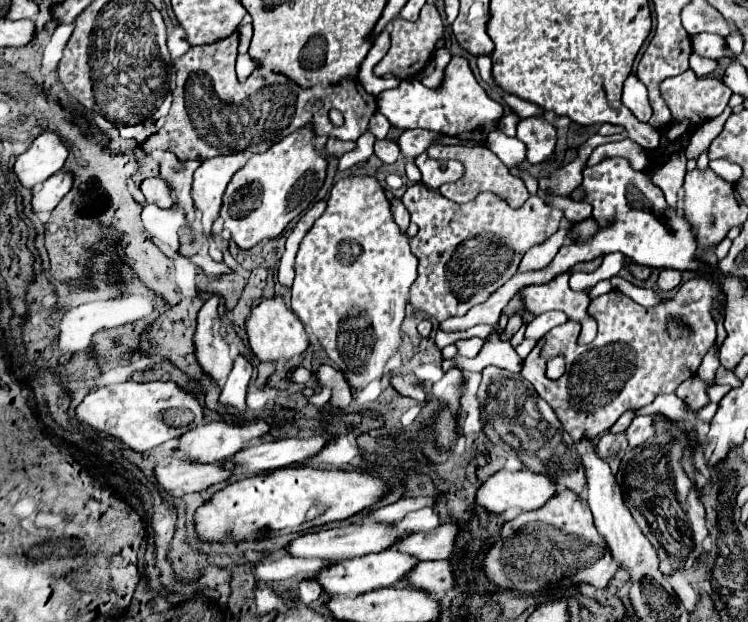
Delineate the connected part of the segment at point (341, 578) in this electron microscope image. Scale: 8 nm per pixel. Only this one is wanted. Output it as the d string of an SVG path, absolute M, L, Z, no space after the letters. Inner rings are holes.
M389 549L389 551L381 551L381 553L371 553L371 555L365 555L365 557L339 561L339 563L331 565L327 571L323 571L317 577L317 581L331 597L337 597L337 595L353 597L353 595L361 595L361 593L367 593L367 591L383 589L383 587L401 585L417 563L419 563L417 557L401 553L397 549Z

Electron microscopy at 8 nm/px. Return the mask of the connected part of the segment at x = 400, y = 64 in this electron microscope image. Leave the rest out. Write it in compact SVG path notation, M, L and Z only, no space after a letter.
M429 3L421 9L421 15L417 21L393 21L391 23L391 47L389 47L387 55L375 67L375 73L379 77L393 75L397 79L417 77L417 73L421 73L421 69L425 69L425 65L431 61L435 43L441 35L443 35L443 19L441 19L437 7L429 5Z

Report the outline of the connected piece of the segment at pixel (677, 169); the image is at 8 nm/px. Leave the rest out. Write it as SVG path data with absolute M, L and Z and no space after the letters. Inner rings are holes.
M683 149L675 151L669 157L669 161L651 177L653 183L657 187L661 187L661 191L665 193L667 203L673 205L673 207L677 205L677 193L683 187L683 179L685 179L685 171L687 171L685 169L685 161L687 161L685 151Z

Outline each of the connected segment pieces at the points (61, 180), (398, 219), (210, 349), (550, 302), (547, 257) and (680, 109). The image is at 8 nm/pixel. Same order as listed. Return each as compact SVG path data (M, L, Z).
M63 167L33 191L33 211L35 213L53 211L57 203L69 193L71 187L73 187L73 173L67 167Z
M395 197L393 199L393 203L391 203L391 207L393 207L393 215L395 215L395 223L405 231L407 229L407 225L409 225L409 211L403 207L403 201L399 199L399 197Z
M213 295L197 315L197 333L195 333L195 355L201 367L219 383L223 385L231 367L233 359L229 355L229 343L221 331L223 321L219 317L219 295Z
M559 275L553 283L525 287L521 291L525 295L525 309L533 315L541 315L549 309L559 309L567 313L569 319L577 319L583 329L579 335L579 343L591 343L597 333L597 323L589 317L589 291L573 291L569 287L569 275Z
M563 219L557 233L553 233L541 245L537 245L535 249L531 249L531 251L525 253L525 257L523 257L521 265L519 265L519 271L525 273L525 271L533 271L533 269L547 267L553 261L553 257L557 255L557 251L565 245L565 237L567 237L567 231L571 229L571 225L573 225L573 221Z
M691 69L685 71L683 75L665 79L661 83L661 93L665 95L665 101L669 103L673 119L681 119L681 117L689 117L691 119L691 131L695 131L705 121L715 119L719 113L723 113L723 109L727 107L727 101L731 97L731 89L725 87L723 81L711 79L711 77L701 77L699 79Z

